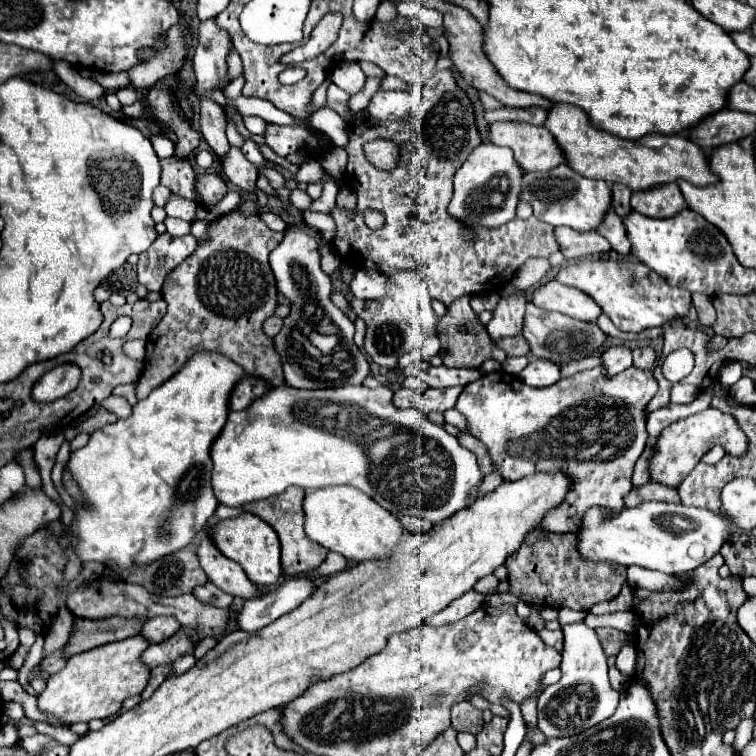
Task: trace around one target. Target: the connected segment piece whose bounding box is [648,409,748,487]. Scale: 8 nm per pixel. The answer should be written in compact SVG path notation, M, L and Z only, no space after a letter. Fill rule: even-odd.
M706 409L700 413L694 413L686 419L678 419L672 425L668 425L656 439L654 443L654 455L648 463L648 473L650 479L662 485L678 487L684 477L700 463L702 455L712 449L712 445L724 445L726 453L746 453L748 439L744 437L744 431L732 421L732 415L724 415L716 409Z

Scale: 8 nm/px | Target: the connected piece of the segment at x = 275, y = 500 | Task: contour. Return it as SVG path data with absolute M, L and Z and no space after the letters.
M288 487L284 493L276 495L276 497L268 497L268 501L254 501L252 505L244 505L244 511L258 515L260 519L264 519L268 525L274 527L274 531L280 537L280 547L282 547L282 571L288 577L296 577L304 571L312 571L316 569L328 555L328 551L320 545L316 545L314 541L310 541L304 533L304 509L302 509L302 501L304 501L306 491L304 489L296 489L296 487Z

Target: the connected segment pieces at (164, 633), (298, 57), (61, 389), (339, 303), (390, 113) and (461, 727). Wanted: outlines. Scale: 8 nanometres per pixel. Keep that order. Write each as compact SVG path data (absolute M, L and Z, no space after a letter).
M160 615L160 617L154 617L152 621L148 619L148 621L144 623L142 635L144 635L150 643L162 643L164 639L172 637L178 629L180 629L180 623L176 621L176 617Z
M330 13L326 15L312 31L310 39L306 45L302 47L296 47L292 53L284 55L282 61L284 63L302 63L302 61L308 61L320 53L324 53L338 37L338 31L340 31L340 15L338 13Z
M60 365L48 371L32 389L36 401L54 401L56 397L64 397L70 393L80 381L80 369L76 365Z
M334 292L331 295L331 299L333 303L342 310L342 312L354 323L357 315L352 311L351 307L349 306L348 301L344 297L344 295L340 292Z
M378 91L370 105L370 117L378 121L398 121L408 113L408 91Z
M460 701L460 703L452 705L452 727L456 731L470 731L476 735L484 727L480 709L476 709L468 701Z

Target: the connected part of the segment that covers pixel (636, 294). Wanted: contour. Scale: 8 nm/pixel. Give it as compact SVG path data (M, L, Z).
M580 259L576 265L560 269L556 281L588 293L596 303L600 303L602 311L620 331L644 331L648 327L662 327L672 319L686 317L692 305L692 297L686 289L668 285L656 271L648 269L638 259Z

